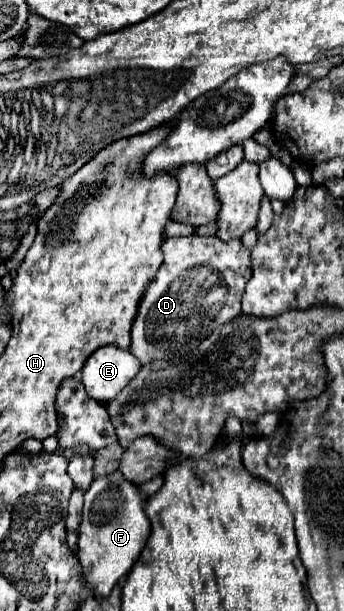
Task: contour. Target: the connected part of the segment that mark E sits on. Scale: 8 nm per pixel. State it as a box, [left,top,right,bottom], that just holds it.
[81,344,141,402]

